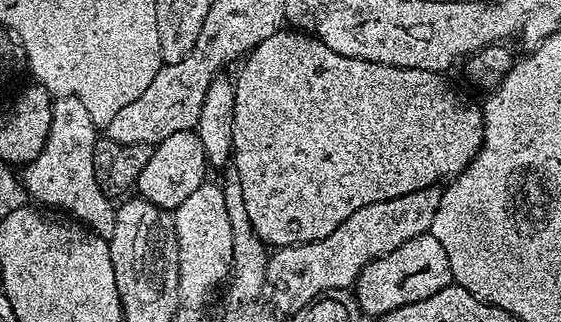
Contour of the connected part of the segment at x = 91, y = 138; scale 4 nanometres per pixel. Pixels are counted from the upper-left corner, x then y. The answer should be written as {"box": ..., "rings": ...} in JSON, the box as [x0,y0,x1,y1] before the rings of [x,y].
{"box":[20,97,118,240],"rings":[[[55,97],[47,143],[35,159],[27,162],[20,178],[27,195],[35,203],[57,208],[109,240],[116,228],[118,211],[115,203],[110,203],[113,202],[111,195],[105,194],[96,180],[94,149],[99,137],[99,127],[95,126],[92,116],[88,116],[88,108],[84,108],[78,98]]]}

